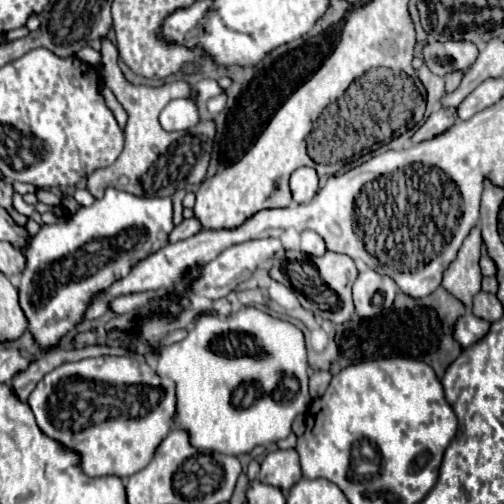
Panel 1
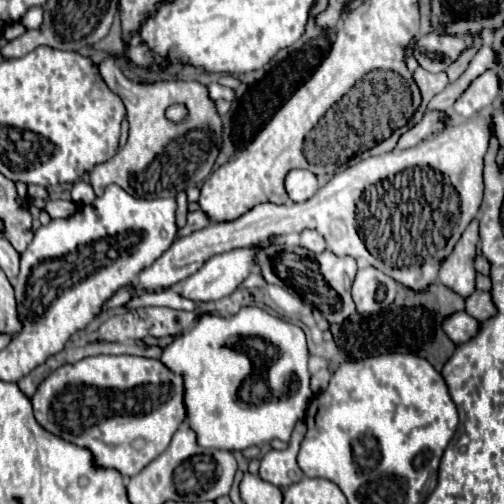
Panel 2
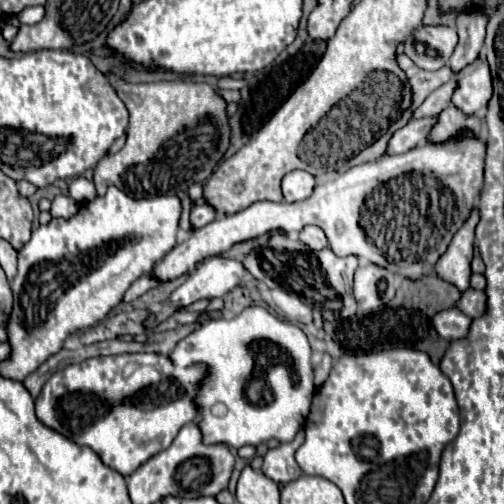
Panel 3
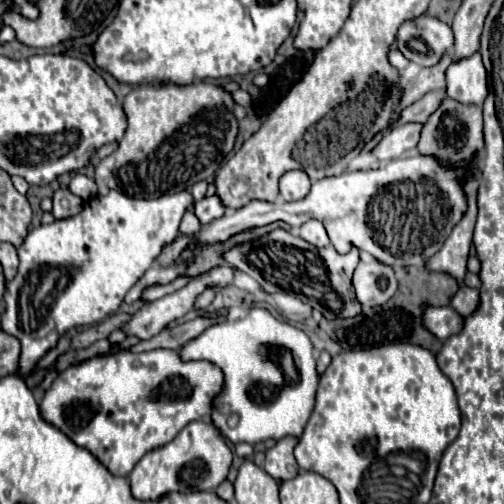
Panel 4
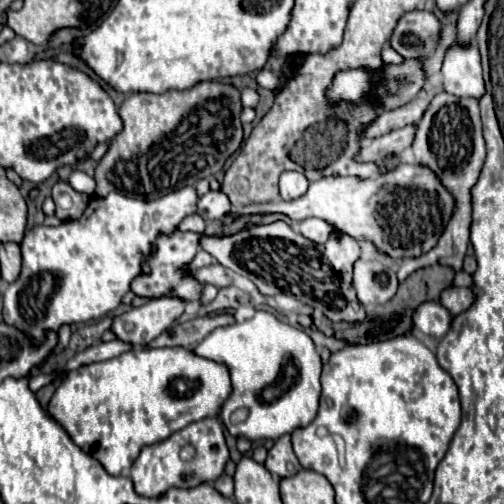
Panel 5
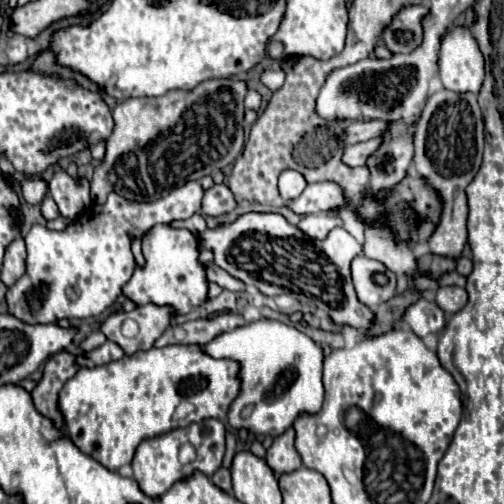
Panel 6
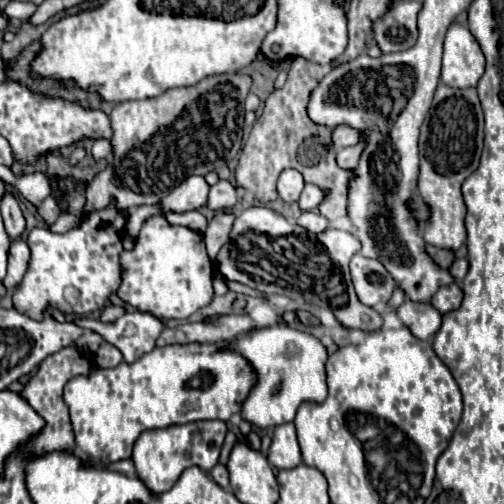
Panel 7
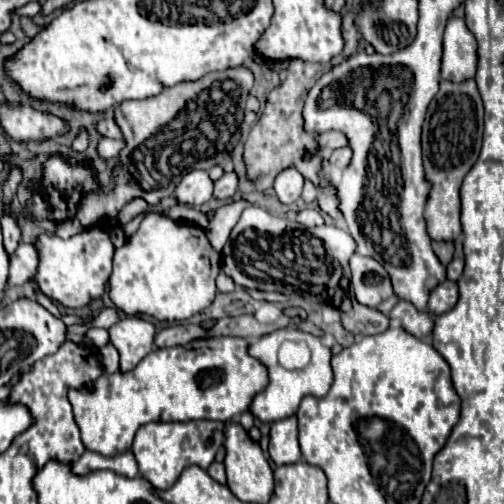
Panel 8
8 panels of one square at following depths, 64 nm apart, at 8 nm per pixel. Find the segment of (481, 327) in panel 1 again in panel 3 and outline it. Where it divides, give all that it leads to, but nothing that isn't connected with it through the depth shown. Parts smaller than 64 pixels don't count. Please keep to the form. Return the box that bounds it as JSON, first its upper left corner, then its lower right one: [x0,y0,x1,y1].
[432,308,470,340]

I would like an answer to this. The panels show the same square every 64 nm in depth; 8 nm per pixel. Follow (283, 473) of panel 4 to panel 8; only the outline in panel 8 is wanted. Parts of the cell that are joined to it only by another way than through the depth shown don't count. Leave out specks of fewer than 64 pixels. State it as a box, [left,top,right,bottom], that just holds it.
[270,416,302,464]

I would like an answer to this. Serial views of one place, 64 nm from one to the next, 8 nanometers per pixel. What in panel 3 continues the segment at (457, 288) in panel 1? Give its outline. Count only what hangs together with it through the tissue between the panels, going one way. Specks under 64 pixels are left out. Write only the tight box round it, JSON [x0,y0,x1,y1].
[434,208,478,290]

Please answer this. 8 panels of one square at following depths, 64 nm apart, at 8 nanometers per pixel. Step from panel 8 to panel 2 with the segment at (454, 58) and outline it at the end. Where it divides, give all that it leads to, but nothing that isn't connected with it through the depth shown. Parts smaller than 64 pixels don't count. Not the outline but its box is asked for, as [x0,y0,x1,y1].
[454,70,498,118]

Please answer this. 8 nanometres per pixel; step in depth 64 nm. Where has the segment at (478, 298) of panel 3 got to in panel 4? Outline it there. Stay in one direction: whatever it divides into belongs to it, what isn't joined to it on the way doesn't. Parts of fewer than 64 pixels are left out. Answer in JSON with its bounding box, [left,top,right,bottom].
[450,286,478,316]

